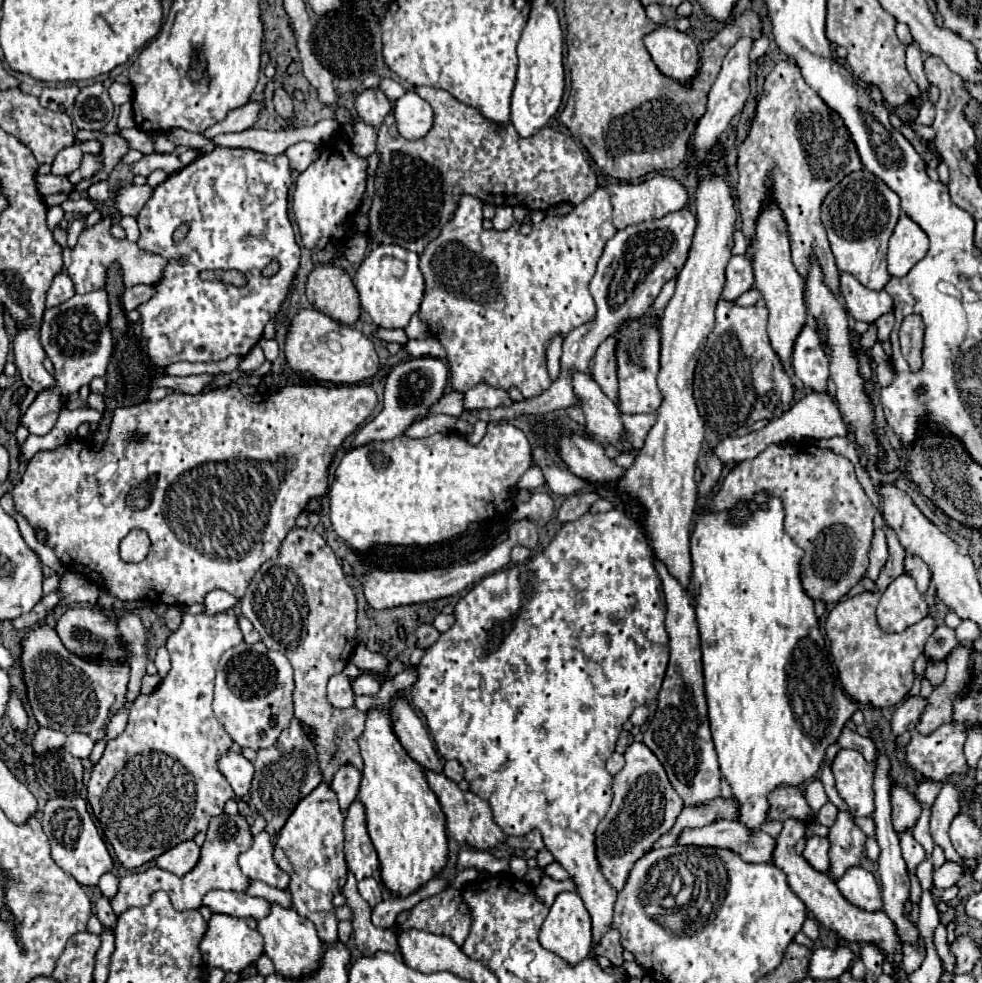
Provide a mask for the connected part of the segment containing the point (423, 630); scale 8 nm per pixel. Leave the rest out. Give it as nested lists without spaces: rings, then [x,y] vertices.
[[[424,622],[424,624],[420,624],[420,626],[416,628],[416,636],[418,636],[418,646],[428,648],[428,646],[432,646],[432,644],[438,640],[440,632],[434,628],[432,622]]]

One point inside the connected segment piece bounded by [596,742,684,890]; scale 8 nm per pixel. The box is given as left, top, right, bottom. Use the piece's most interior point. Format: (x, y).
(644, 807)

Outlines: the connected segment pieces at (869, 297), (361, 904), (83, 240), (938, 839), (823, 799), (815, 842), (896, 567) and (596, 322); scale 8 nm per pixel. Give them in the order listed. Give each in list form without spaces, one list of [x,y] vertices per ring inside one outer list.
[[[846,272],[840,274],[840,292],[842,292],[844,304],[854,320],[864,320],[864,322],[872,324],[880,316],[884,316],[892,310],[892,298],[884,290],[874,292],[874,290],[862,286],[852,274],[846,274]]]
[[[348,872],[346,876],[346,884],[342,886],[342,894],[346,898],[346,906],[352,910],[352,928],[354,928],[354,940],[358,950],[364,956],[372,956],[378,950],[384,952],[398,952],[398,944],[396,944],[396,936],[390,930],[382,930],[376,928],[370,920],[370,906],[368,902],[358,894],[356,888],[356,878],[352,872]]]
[[[112,216],[100,218],[94,226],[82,230],[78,236],[78,244],[74,248],[64,248],[64,272],[72,278],[76,294],[86,294],[92,290],[102,290],[106,284],[106,270],[112,262],[120,262],[124,272],[124,284],[126,288],[136,284],[156,284],[166,268],[166,260],[162,256],[154,256],[154,252],[146,252],[138,248],[136,242],[130,240],[118,240],[110,234]]]
[[[946,782],[946,786],[940,790],[936,802],[932,804],[932,820],[930,820],[930,834],[934,838],[934,844],[944,848],[946,860],[958,862],[962,860],[958,856],[958,852],[954,850],[954,846],[950,844],[948,838],[948,828],[950,822],[954,820],[954,816],[960,812],[960,796],[958,796],[958,788],[952,782]]]
[[[814,778],[814,780],[806,786],[804,796],[806,796],[806,800],[808,800],[808,804],[810,804],[810,808],[812,808],[814,812],[818,812],[818,810],[828,802],[828,796],[826,796],[826,792],[824,792],[824,786],[822,786],[822,782],[820,782],[818,778]]]
[[[810,836],[806,840],[806,848],[802,852],[802,856],[810,862],[812,868],[816,868],[818,872],[828,872],[830,862],[828,862],[828,838],[822,836]]]
[[[884,526],[884,532],[886,532],[886,538],[888,538],[890,558],[888,558],[886,566],[882,568],[878,580],[876,580],[880,592],[884,592],[894,578],[898,578],[900,574],[904,574],[904,558],[906,558],[906,552],[904,552],[904,548],[898,544],[898,538],[896,538],[896,534],[892,532],[892,528]]]
[[[682,208],[678,212],[670,212],[660,220],[650,220],[634,226],[626,226],[624,230],[616,232],[614,238],[606,242],[606,248],[598,260],[596,274],[590,282],[590,292],[596,302],[596,318],[590,324],[582,324],[574,328],[564,340],[564,352],[560,358],[560,378],[540,396],[516,402],[512,406],[500,406],[494,410],[470,410],[478,420],[484,422],[500,422],[500,420],[514,420],[516,416],[538,416],[550,414],[554,410],[562,410],[570,404],[578,404],[578,398],[572,392],[570,384],[570,370],[588,372],[590,360],[598,348],[598,344],[612,336],[618,330],[618,324],[624,320],[642,318],[652,302],[656,300],[660,288],[672,280],[686,262],[686,252],[690,250],[692,236],[696,228],[696,216]]]

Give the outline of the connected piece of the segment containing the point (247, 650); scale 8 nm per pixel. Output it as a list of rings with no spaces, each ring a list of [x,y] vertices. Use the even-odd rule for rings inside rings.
[[[242,642],[222,654],[216,674],[212,710],[232,740],[242,748],[272,748],[280,732],[288,728],[290,720],[294,718],[292,692],[292,666],[286,656],[278,650],[268,650],[262,642]]]

